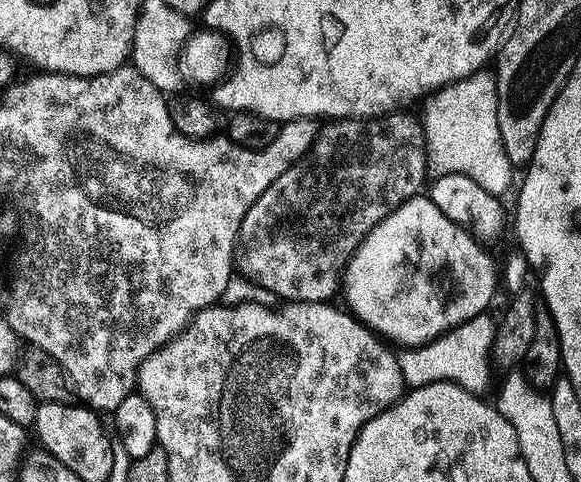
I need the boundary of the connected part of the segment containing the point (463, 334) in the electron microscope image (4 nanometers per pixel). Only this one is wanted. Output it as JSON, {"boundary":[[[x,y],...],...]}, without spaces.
{"boundary":[[[482,313],[467,320],[463,325],[452,327],[444,335],[424,343],[422,347],[411,347],[402,350],[397,355],[397,364],[401,375],[410,388],[422,387],[428,383],[458,383],[473,395],[484,396],[489,382],[493,379],[493,371],[489,361],[494,358],[494,340],[497,329],[494,320],[489,320],[488,314]]]}

